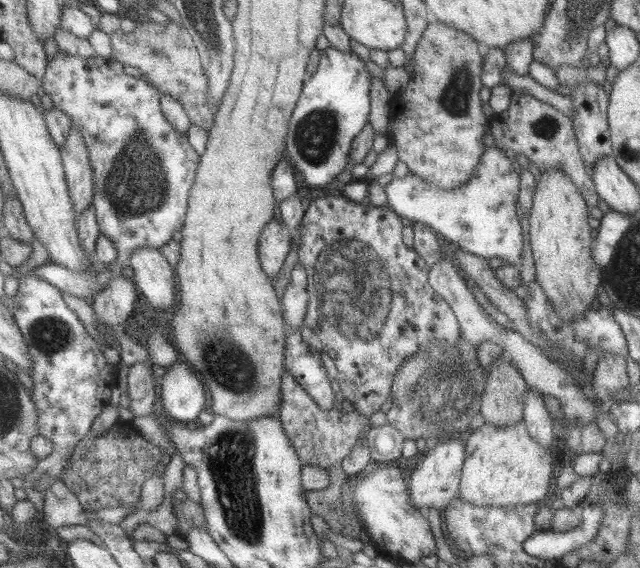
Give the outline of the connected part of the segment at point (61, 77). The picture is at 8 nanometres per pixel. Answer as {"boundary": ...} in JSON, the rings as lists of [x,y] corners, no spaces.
{"boundary":[[[59,50],[49,62],[42,88],[53,98],[54,107],[71,116],[74,125],[80,125],[82,136],[89,152],[94,173],[94,200],[97,219],[103,235],[115,244],[115,261],[103,267],[96,276],[79,275],[74,269],[52,261],[33,269],[33,275],[55,284],[61,291],[91,301],[98,293],[107,289],[113,279],[121,274],[130,255],[142,247],[158,249],[171,239],[171,233],[183,225],[188,207],[188,193],[192,186],[199,156],[189,145],[188,139],[179,133],[160,107],[160,93],[149,82],[129,76],[123,72],[122,63],[115,58],[95,56],[92,58],[69,55]]]}

